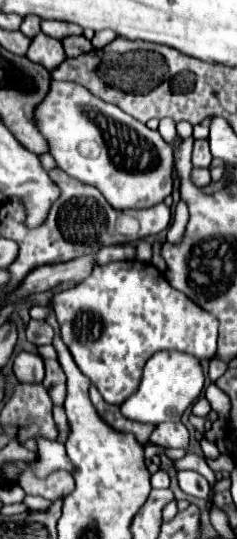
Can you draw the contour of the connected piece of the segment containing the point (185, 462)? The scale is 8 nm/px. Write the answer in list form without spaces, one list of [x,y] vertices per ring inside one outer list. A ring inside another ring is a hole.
[[[187,453],[183,458],[174,460],[174,467],[177,471],[193,470],[200,473],[208,480],[211,488],[216,482],[215,474],[208,466],[206,459],[195,453]]]

